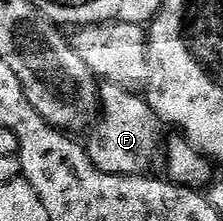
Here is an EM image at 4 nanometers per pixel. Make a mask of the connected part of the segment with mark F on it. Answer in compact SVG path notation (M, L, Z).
M101 83L98 88L100 114L86 136L86 147L90 162L106 174L115 176L142 176L151 173L156 155L162 152L162 125L152 113L151 106L143 95L133 89L117 84Z

